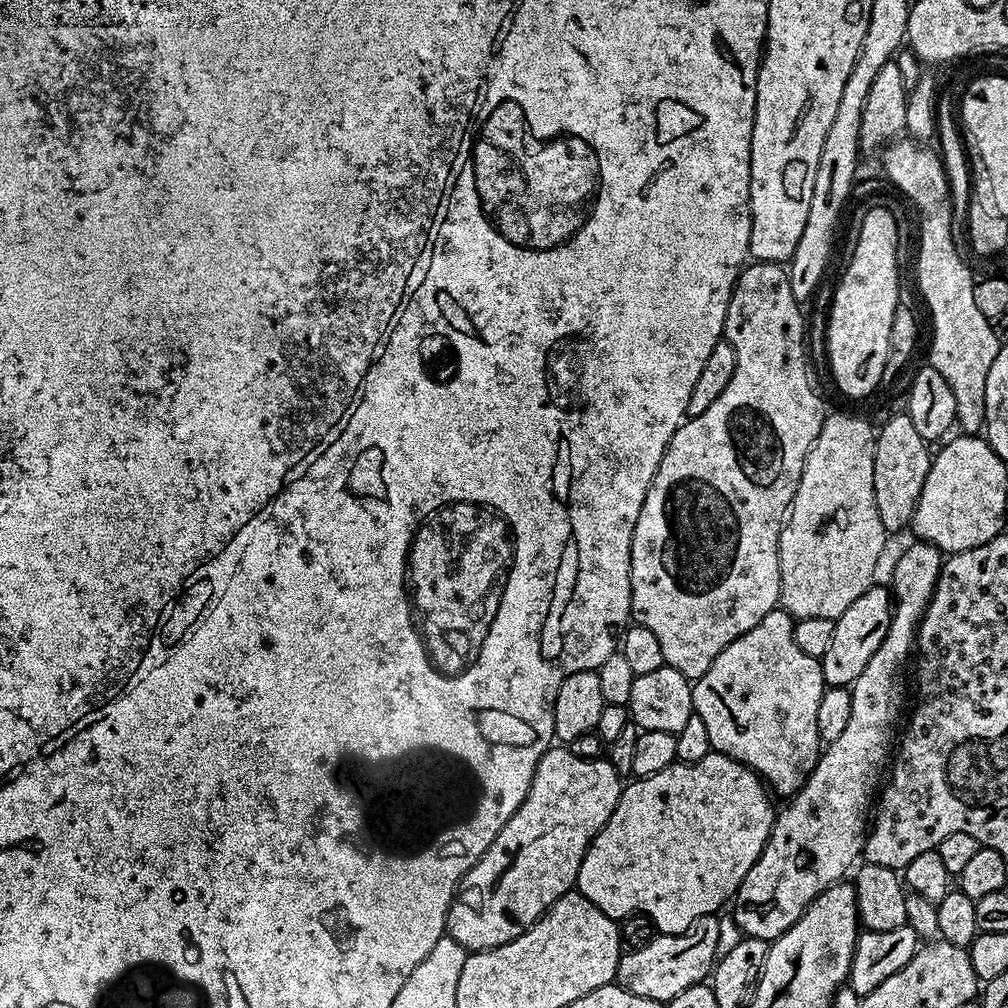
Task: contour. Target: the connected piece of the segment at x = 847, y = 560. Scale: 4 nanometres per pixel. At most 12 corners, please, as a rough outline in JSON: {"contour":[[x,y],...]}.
{"contour":[[825,415],[780,529],[780,604],[837,620],[886,533],[876,432]]}

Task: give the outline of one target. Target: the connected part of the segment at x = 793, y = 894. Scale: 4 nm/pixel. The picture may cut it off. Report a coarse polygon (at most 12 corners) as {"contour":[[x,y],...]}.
{"contour":[[942,553],[892,568],[890,630],[850,722],[738,886],[744,936],[777,940],[861,859],[904,667]]}

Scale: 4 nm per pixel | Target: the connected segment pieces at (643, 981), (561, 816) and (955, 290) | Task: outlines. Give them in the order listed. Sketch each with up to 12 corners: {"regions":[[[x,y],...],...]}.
{"regions":[[[719,922],[657,934],[625,951],[615,983],[667,1002],[705,983]],[[544,752],[461,878],[447,935],[521,936],[618,806],[606,758]],[[927,213],[916,276],[932,315],[927,363],[976,434],[1002,343],[974,302],[951,218]]]}

